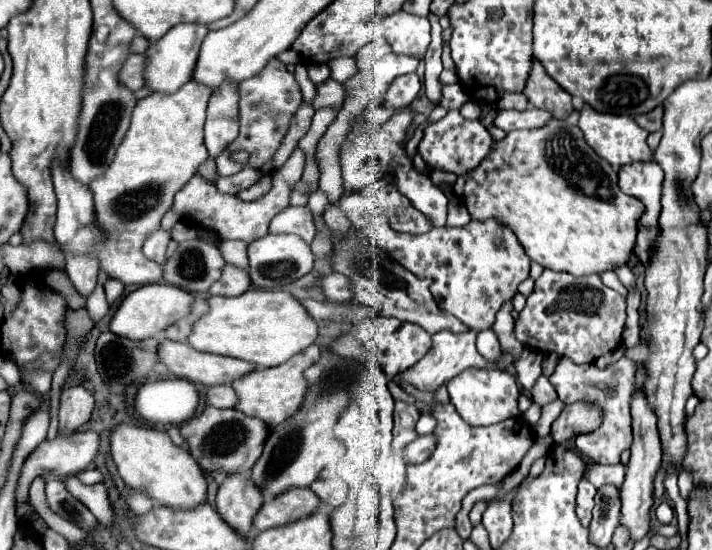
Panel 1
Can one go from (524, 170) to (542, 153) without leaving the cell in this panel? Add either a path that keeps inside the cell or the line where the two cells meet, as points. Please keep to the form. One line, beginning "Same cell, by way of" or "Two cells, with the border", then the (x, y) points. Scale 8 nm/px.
Same cell, by way of (535, 160)

